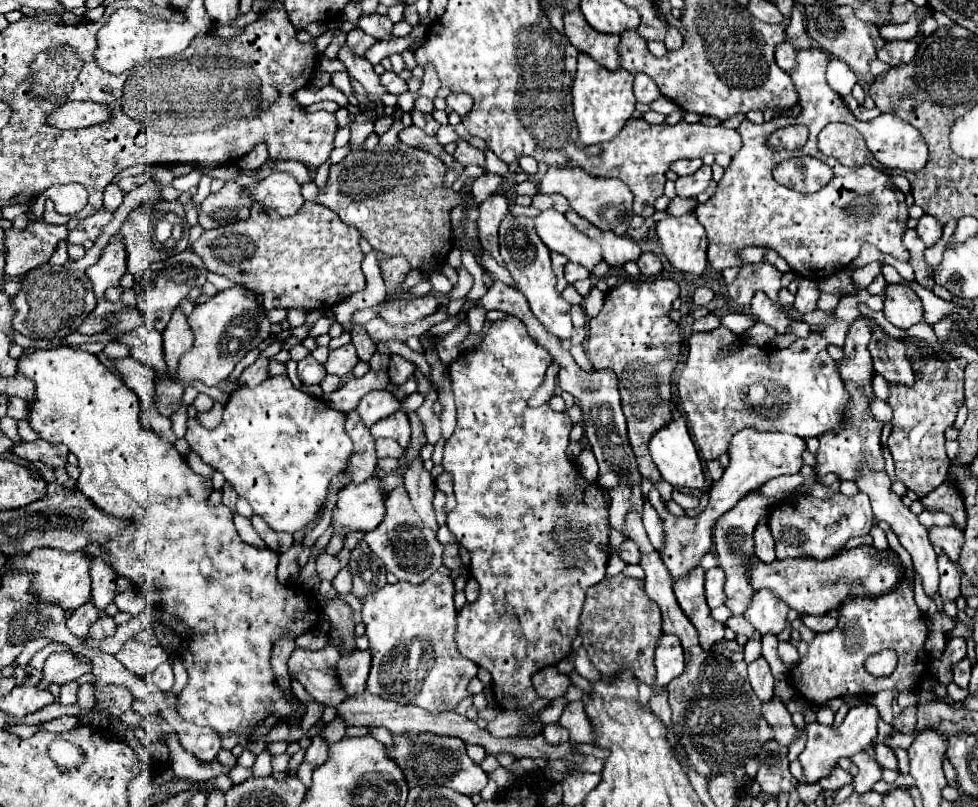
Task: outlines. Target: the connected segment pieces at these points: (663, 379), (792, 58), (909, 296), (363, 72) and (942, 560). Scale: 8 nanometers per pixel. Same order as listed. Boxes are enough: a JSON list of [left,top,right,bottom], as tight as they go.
[[587,279,683,483],[775,43,799,71],[883,283,923,329],[339,45,387,101],[939,553,961,599]]

